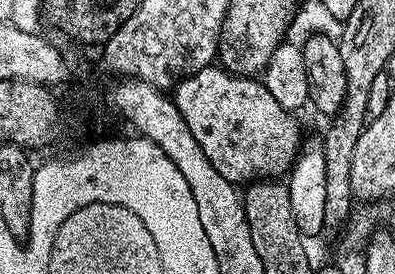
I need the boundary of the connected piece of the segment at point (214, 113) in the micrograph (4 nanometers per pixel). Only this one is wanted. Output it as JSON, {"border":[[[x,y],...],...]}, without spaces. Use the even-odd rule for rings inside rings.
{"border":[[[212,65],[179,80],[173,88],[173,102],[189,127],[189,133],[193,133],[197,145],[201,145],[201,153],[209,157],[209,165],[213,165],[225,181],[246,185],[260,179],[286,176],[299,155],[301,136],[296,116],[277,105],[269,89],[258,78],[233,75],[222,66]]]}

